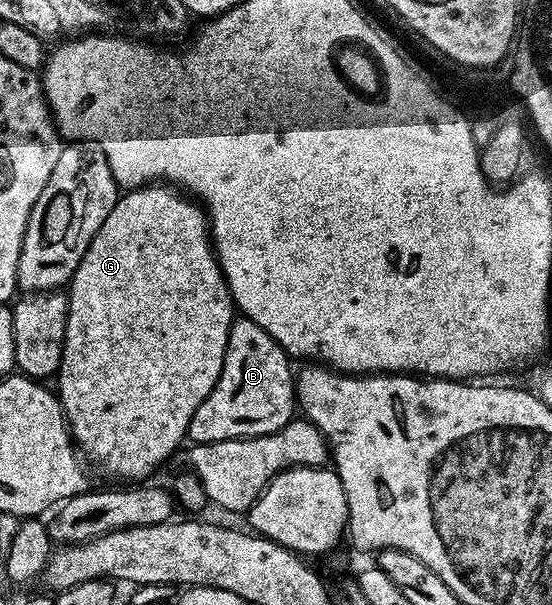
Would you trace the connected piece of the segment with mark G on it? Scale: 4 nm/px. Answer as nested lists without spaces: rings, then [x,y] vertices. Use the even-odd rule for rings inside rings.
[[[148,185],[124,190],[117,205],[113,205],[109,217],[105,217],[101,229],[97,229],[91,239],[81,265],[77,265],[75,275],[71,278],[66,297],[67,320],[57,376],[57,394],[67,418],[67,425],[71,429],[71,438],[88,460],[91,458],[93,462],[103,466],[105,474],[112,475],[115,479],[131,479],[127,481],[146,480],[143,479],[146,475],[153,474],[182,443],[185,443],[193,413],[197,413],[205,397],[209,397],[209,393],[217,385],[227,352],[229,329],[237,315],[227,288],[227,278],[223,276],[223,270],[219,267],[219,256],[215,254],[206,210],[194,198],[188,197],[182,190],[171,185]]]

